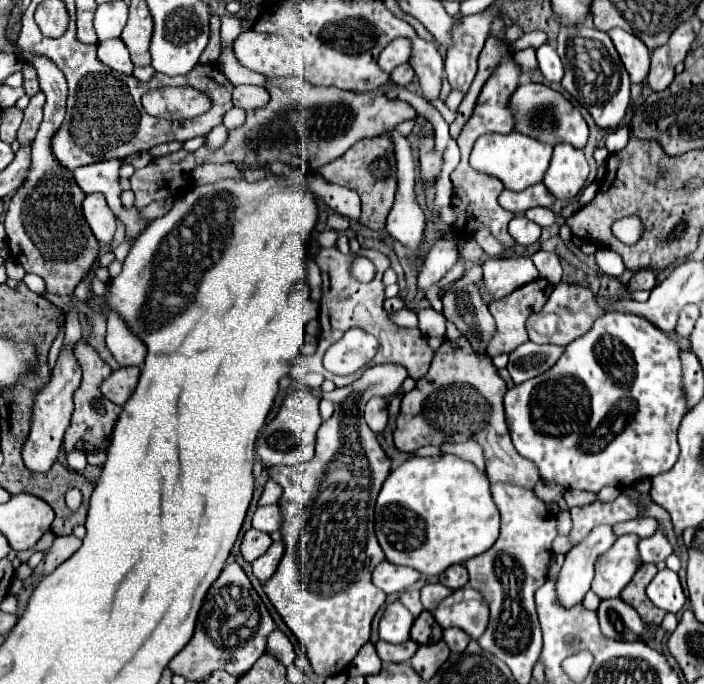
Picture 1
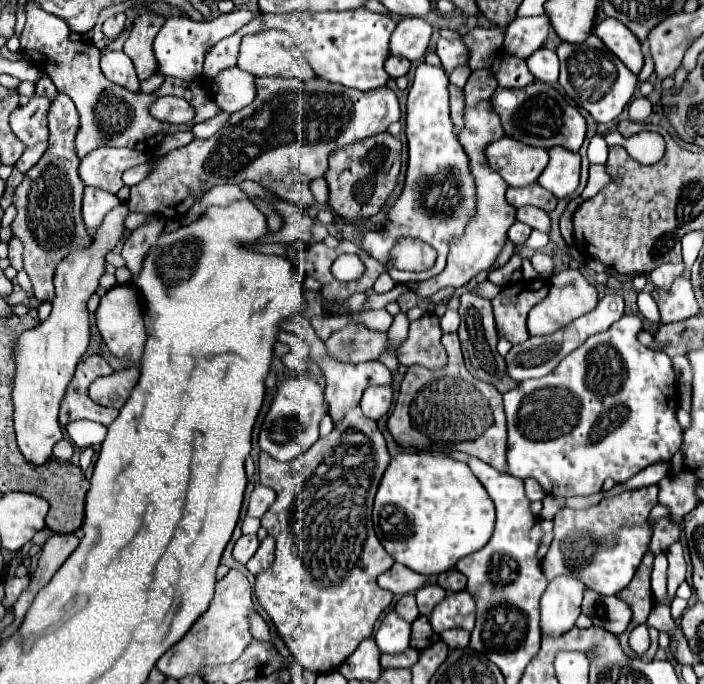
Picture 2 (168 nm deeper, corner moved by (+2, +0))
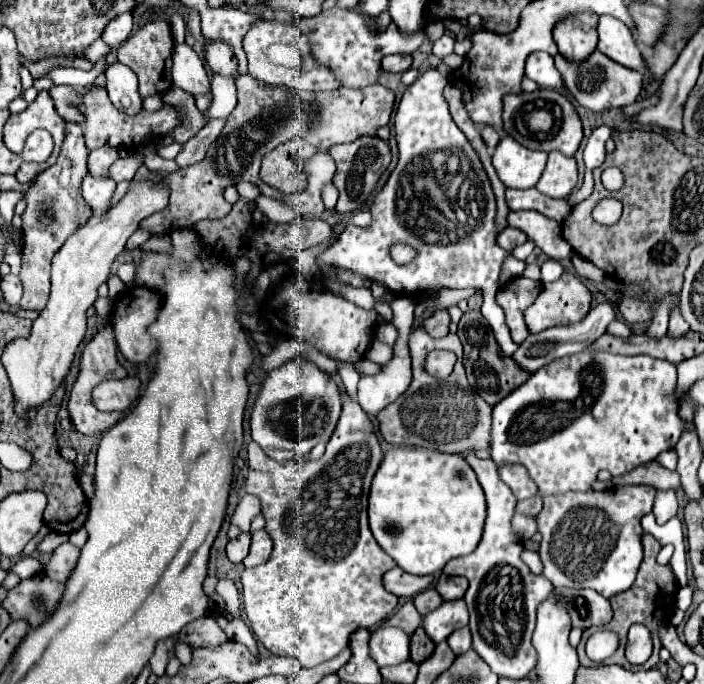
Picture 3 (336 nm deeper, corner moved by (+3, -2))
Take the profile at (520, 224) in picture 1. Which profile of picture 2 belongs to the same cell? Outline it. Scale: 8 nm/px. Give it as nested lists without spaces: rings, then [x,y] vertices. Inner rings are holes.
[[[514,222],[514,224],[510,226],[510,230],[508,230],[508,238],[518,246],[518,244],[522,244],[522,242],[526,242],[526,240],[528,240],[530,232],[532,232],[532,228],[530,228],[528,224]]]

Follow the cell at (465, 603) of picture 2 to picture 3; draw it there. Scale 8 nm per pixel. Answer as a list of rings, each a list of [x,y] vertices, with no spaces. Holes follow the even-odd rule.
[[[463,598],[443,602],[437,610],[429,612],[423,618],[423,628],[435,644],[441,640],[447,640],[447,636],[451,632],[455,632],[457,628],[463,628],[467,624],[469,624],[469,612],[467,612],[467,604]]]

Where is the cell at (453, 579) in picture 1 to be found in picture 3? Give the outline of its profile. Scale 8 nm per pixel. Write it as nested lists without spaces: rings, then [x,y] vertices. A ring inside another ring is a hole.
[[[441,574],[435,588],[443,596],[443,600],[457,600],[457,598],[463,598],[463,594],[467,590],[467,580],[463,576]]]

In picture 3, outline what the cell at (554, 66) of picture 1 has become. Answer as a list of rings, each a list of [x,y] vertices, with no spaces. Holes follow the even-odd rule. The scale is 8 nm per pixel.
[[[533,52],[529,58],[527,58],[527,64],[525,64],[525,74],[535,80],[539,86],[543,88],[561,88],[563,82],[561,82],[561,74],[557,72],[555,64],[553,64],[553,58],[547,54],[547,52]]]

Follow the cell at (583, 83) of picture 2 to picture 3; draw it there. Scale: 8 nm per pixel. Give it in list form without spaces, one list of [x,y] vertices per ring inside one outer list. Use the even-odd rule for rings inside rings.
[[[599,50],[591,52],[587,60],[583,62],[571,62],[563,58],[561,54],[555,56],[555,68],[561,72],[565,88],[571,92],[571,96],[587,110],[599,114],[607,108],[623,108],[637,100],[643,84],[643,74],[637,70],[629,70],[617,62],[613,62],[609,56],[601,54]]]

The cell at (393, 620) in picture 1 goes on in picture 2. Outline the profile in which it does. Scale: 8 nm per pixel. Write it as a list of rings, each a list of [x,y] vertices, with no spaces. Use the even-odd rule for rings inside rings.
[[[390,612],[382,620],[382,624],[380,624],[374,638],[376,638],[376,644],[378,644],[380,652],[400,654],[400,652],[404,652],[408,648],[410,624],[406,620],[402,620],[402,618],[398,618],[398,614]]]

